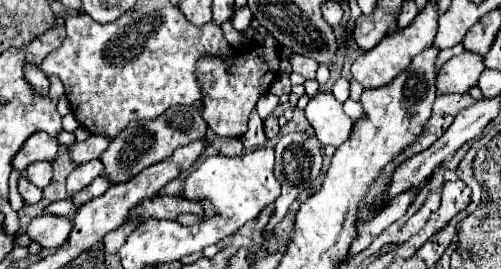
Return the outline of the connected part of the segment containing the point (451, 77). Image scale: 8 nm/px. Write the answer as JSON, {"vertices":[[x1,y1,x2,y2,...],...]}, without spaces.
{"vertices":[[463,51,441,67,437,75,437,89,439,93,467,93,473,85,477,85,483,69,485,65,479,55]]}

